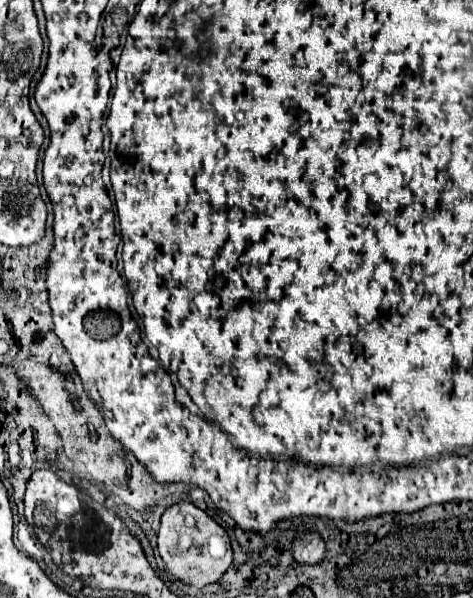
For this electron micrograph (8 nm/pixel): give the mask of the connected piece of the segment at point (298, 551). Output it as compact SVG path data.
M316 532L300 534L292 544L292 552L300 564L320 564L326 558L326 542Z

